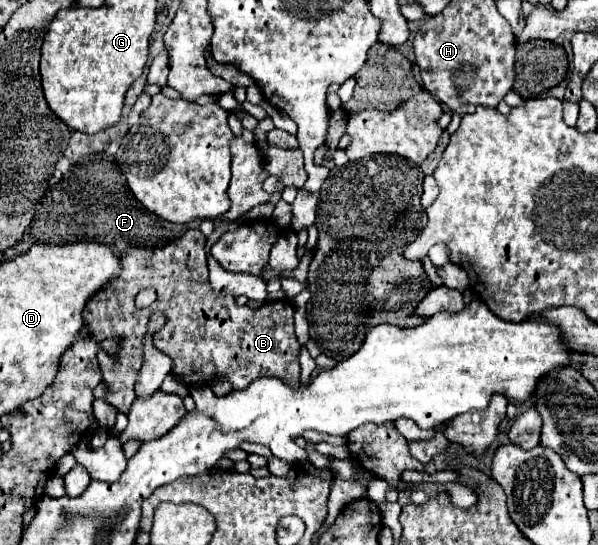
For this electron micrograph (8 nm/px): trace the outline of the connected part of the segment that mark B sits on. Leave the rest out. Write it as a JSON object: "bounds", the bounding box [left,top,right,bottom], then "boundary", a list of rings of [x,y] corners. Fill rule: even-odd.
{"bounds":[88,228,300,412],"boundary":[[[194,228],[188,230],[180,240],[174,240],[172,244],[156,250],[146,248],[128,248],[120,260],[122,260],[122,272],[120,280],[112,284],[112,288],[104,288],[100,292],[98,300],[88,304],[88,328],[92,330],[92,336],[102,340],[120,340],[120,348],[116,356],[108,352],[98,352],[98,362],[104,374],[104,382],[110,386],[112,394],[106,396],[106,402],[116,406],[120,412],[124,412],[124,406],[132,404],[132,384],[136,380],[136,374],[142,366],[142,338],[148,332],[148,322],[154,312],[162,312],[166,316],[166,324],[154,334],[154,346],[168,354],[174,360],[172,372],[182,378],[182,382],[192,388],[194,384],[206,384],[216,376],[226,376],[234,388],[244,388],[244,384],[250,384],[252,380],[260,376],[280,376],[282,380],[300,380],[300,342],[294,332],[294,306],[290,300],[278,300],[278,302],[266,302],[258,310],[252,310],[248,306],[236,306],[234,296],[230,294],[214,294],[208,282],[208,266],[206,266],[206,252],[204,252],[206,236]],[[142,288],[154,288],[158,298],[150,308],[136,310],[134,298]]]}

